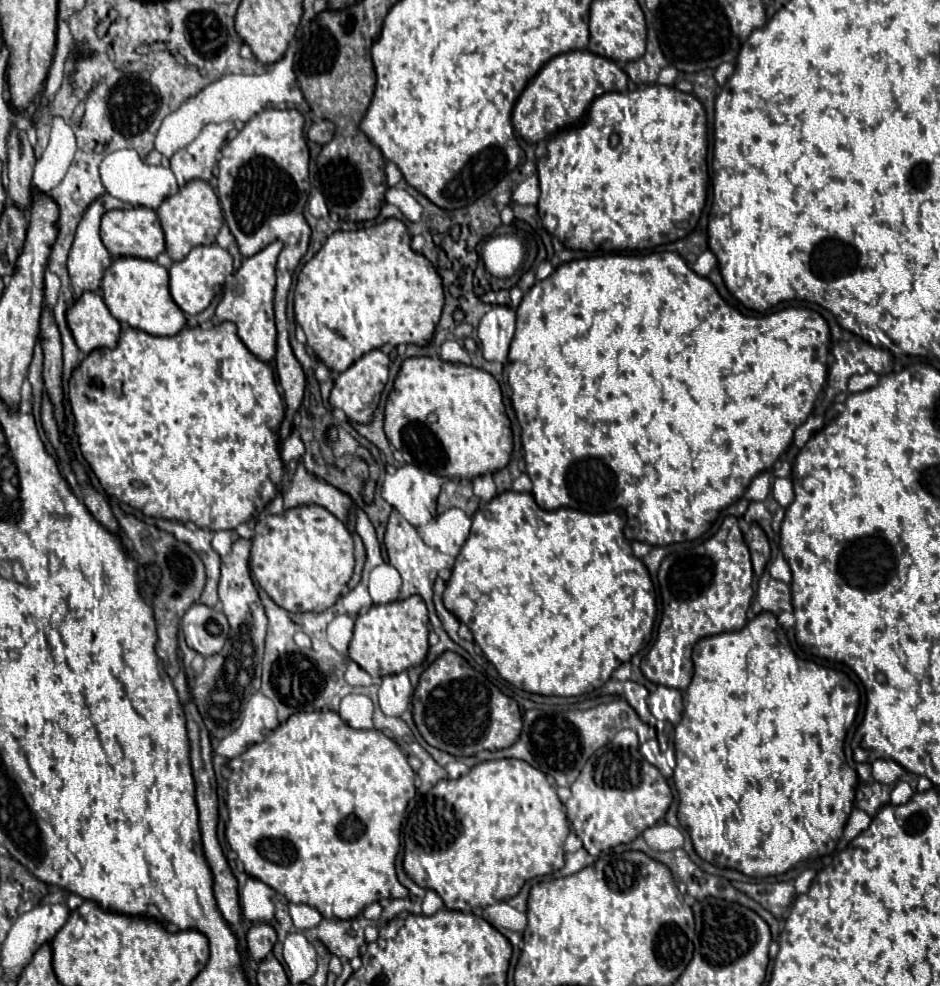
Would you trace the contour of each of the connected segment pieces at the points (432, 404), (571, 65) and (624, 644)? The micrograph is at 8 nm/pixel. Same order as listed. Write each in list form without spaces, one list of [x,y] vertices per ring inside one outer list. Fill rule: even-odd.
[[[439,356],[407,358],[385,404],[385,434],[407,464],[437,476],[473,480],[507,466],[513,450],[497,380],[475,366],[445,362]]]
[[[571,50],[559,54],[551,58],[521,92],[513,108],[513,128],[523,140],[537,144],[559,130],[577,124],[597,96],[605,92],[625,92],[627,82],[629,76],[625,76],[625,72],[605,56],[597,56],[589,50]]]
[[[503,492],[497,498],[493,498],[489,504],[483,504],[475,516],[473,516],[473,526],[467,542],[463,544],[457,562],[453,566],[451,578],[447,582],[447,590],[443,594],[443,602],[447,610],[451,610],[461,622],[465,622],[477,642],[477,646],[483,650],[487,660],[497,668],[501,678],[511,682],[517,688],[523,688],[533,694],[543,694],[543,696],[579,696],[585,690],[599,688],[603,682],[611,678],[611,674],[623,664],[629,662],[633,654],[637,654],[645,640],[651,636],[657,606],[655,606],[655,592],[653,584],[649,578],[649,572],[645,564],[633,556],[631,544],[623,536],[623,526],[625,520],[617,512],[605,512],[605,514],[587,514],[579,510],[569,510],[569,508],[559,508],[553,512],[541,510],[533,496],[523,492]]]

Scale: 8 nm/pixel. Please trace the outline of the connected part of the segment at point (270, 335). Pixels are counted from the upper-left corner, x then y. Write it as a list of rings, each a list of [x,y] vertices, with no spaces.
[[[275,240],[263,250],[259,250],[255,256],[245,258],[239,270],[231,274],[229,280],[225,282],[223,298],[215,310],[215,318],[219,322],[229,320],[237,324],[237,334],[243,340],[243,344],[263,362],[269,362],[275,356],[277,332],[273,322],[273,290],[275,290],[275,262],[281,248],[283,248],[281,240]]]

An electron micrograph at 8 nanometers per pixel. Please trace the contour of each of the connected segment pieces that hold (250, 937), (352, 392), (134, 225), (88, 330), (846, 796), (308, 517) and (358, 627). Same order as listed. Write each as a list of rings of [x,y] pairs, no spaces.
[[[253,924],[247,932],[247,954],[253,962],[261,962],[277,942],[277,934],[269,924]]]
[[[371,350],[363,354],[357,362],[353,362],[345,372],[337,374],[329,402],[331,406],[341,408],[351,422],[369,422],[379,404],[381,392],[387,384],[387,376],[389,376],[389,356],[381,350]]]
[[[145,206],[105,212],[103,218],[101,218],[101,240],[103,240],[105,248],[109,250],[109,254],[113,258],[117,258],[117,256],[137,256],[137,258],[155,260],[157,254],[161,254],[165,250],[165,238],[163,238],[159,218],[157,218],[155,210],[145,208]]]
[[[83,292],[67,312],[69,330],[83,354],[95,348],[113,348],[119,338],[119,322],[95,292]]]
[[[763,612],[755,616],[753,620],[747,622],[743,630],[737,632],[721,632],[715,636],[701,638],[695,648],[693,648],[693,680],[685,692],[683,698],[683,718],[675,726],[675,788],[679,792],[679,812],[677,818],[683,828],[687,828],[695,852],[715,864],[715,866],[725,866],[743,872],[745,876],[753,878],[765,878],[765,876],[775,876],[783,874],[789,868],[793,868],[801,860],[817,858],[817,856],[827,856],[835,852],[839,840],[843,838],[843,828],[845,822],[851,814],[855,803],[855,784],[857,784],[857,774],[851,766],[845,762],[843,754],[843,742],[848,729],[853,726],[860,700],[860,693],[857,684],[839,670],[819,666],[811,660],[801,660],[795,656],[795,652],[789,646],[789,640],[783,632],[783,628],[777,622],[777,616],[771,612]]]
[[[315,504],[289,508],[283,514],[265,514],[255,524],[255,538],[251,542],[251,572],[257,584],[281,608],[289,612],[323,612],[335,604],[353,574],[353,538],[341,520]]]
[[[409,596],[405,600],[395,600],[391,604],[371,606],[365,614],[359,614],[355,620],[353,640],[349,644],[349,658],[357,662],[373,678],[403,672],[409,666],[421,664],[425,660],[429,650],[427,626],[427,606],[421,600],[421,596]]]

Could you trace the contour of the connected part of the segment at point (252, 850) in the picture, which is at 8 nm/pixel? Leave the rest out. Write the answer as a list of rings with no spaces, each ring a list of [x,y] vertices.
[[[317,710],[317,712],[297,712],[289,716],[281,726],[277,726],[263,742],[253,744],[247,748],[245,756],[233,758],[227,762],[231,776],[227,778],[227,808],[229,808],[229,822],[225,828],[227,842],[231,850],[241,860],[245,872],[267,886],[271,886],[277,894],[285,896],[293,904],[309,904],[317,908],[325,918],[341,918],[351,920],[363,912],[367,904],[379,900],[395,900],[405,898],[409,890],[399,884],[395,876],[395,856],[399,852],[399,828],[407,808],[407,802],[415,796],[415,772],[407,764],[407,756],[399,750],[399,746],[387,738],[379,730],[355,730],[341,720],[341,716],[333,710]]]

